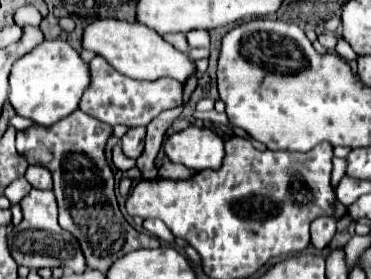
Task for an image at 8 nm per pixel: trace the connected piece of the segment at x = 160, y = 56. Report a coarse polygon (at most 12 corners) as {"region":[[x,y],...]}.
{"region":[[115,18],[81,44],[129,78],[185,82],[193,60],[155,30]]}

